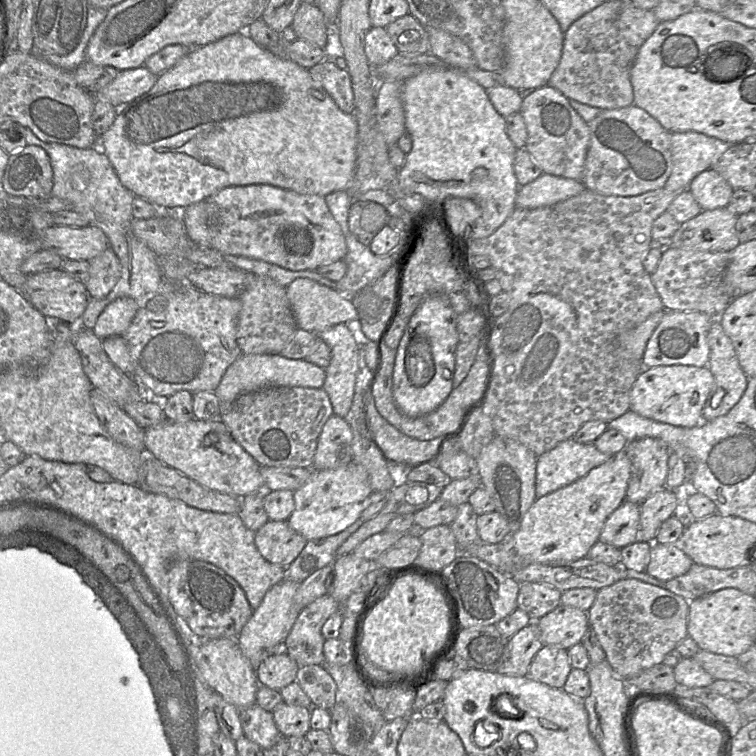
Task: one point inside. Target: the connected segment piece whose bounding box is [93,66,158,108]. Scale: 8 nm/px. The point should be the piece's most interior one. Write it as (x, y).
(130, 84)

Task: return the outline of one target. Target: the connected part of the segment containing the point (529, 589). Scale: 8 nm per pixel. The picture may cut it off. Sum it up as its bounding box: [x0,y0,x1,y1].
[516,583,561,621]

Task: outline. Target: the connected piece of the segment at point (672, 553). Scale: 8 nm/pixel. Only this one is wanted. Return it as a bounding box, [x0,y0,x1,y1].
[645,542,692,581]

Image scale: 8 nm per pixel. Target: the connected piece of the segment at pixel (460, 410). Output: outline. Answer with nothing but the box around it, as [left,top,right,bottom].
[399,281,492,440]

